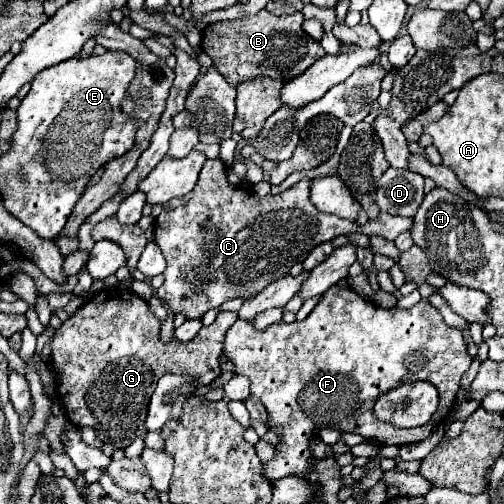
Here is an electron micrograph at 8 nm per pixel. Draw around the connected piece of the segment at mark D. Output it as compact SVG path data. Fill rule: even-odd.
M389 168L379 178L375 192L379 210L395 216L415 216L423 200L423 180L417 172Z

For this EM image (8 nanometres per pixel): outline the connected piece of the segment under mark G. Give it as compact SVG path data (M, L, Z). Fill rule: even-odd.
M99 290L93 294L59 330L55 330L51 342L51 360L49 364L59 372L57 378L57 398L63 404L65 416L73 426L83 428L89 426L97 432L97 436L117 448L127 448L135 438L147 434L145 418L149 398L157 386L157 380L165 374L183 374L193 376L199 384L207 386L219 374L219 354L223 352L223 336L237 320L237 312L221 312L211 326L203 326L199 334L191 342L163 342L159 338L161 322L151 314L149 304L137 294L123 290Z

